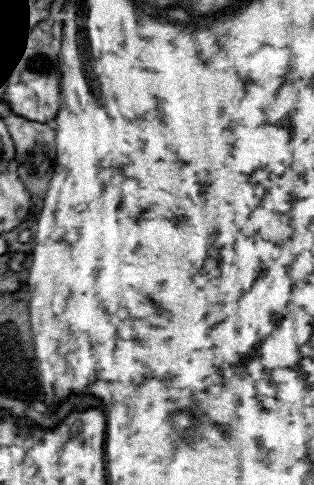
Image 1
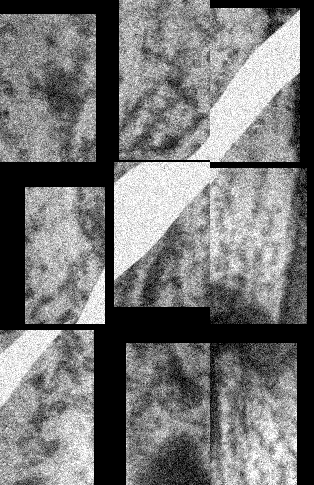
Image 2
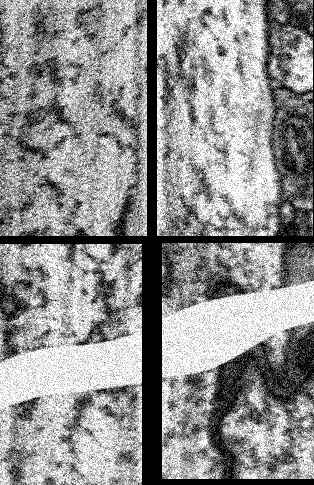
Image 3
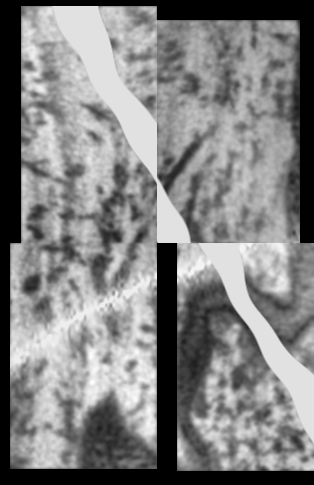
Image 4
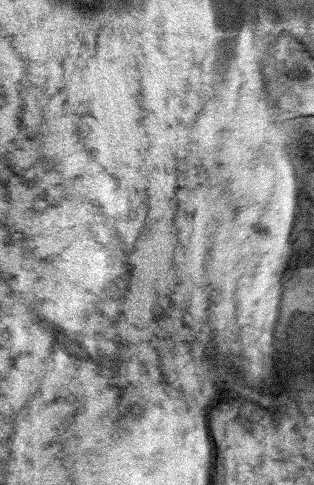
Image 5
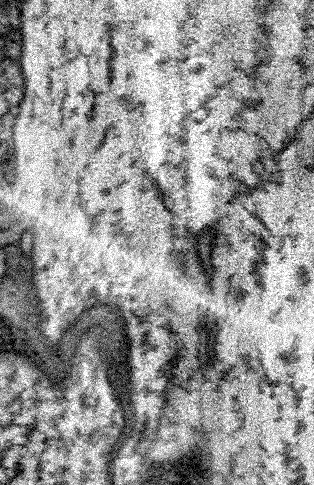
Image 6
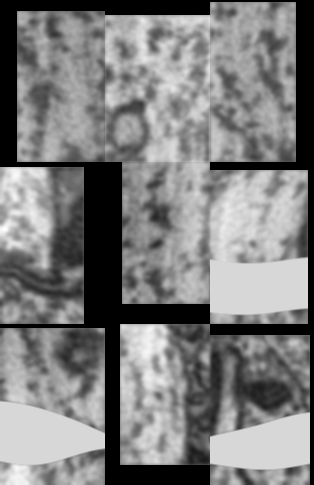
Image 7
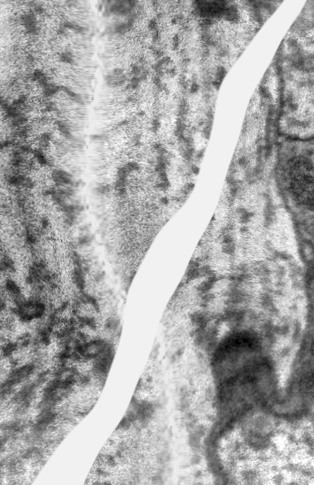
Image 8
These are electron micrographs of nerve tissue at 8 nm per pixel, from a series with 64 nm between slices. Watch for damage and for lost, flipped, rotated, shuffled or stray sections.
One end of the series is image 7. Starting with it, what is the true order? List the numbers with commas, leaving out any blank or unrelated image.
7, 1, 5, 8, 3, 6, 4, 2

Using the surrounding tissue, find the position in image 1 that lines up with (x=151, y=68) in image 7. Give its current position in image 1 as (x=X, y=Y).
(x=163, y=363)

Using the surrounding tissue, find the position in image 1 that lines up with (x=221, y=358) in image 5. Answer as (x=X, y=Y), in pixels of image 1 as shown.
(x=84, y=349)

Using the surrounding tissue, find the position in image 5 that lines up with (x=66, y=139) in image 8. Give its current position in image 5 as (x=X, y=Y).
(x=101, y=170)

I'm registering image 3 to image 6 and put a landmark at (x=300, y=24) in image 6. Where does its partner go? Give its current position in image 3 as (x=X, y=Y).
(x=0, y=16)

